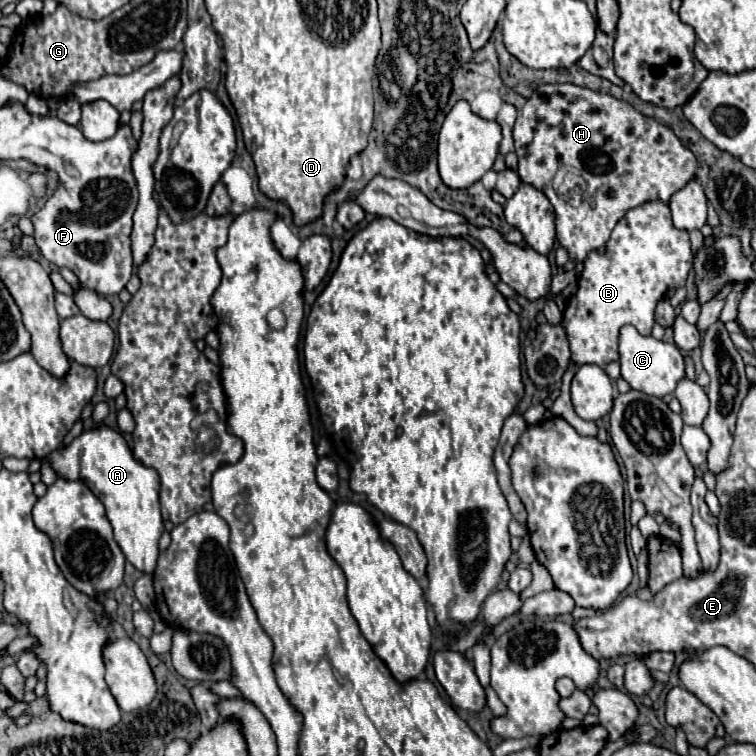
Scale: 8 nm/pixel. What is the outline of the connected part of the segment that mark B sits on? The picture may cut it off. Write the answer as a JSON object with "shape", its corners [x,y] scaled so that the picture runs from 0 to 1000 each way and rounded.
{"shape":[[[864,266],[843,276],[835,276],[811,303],[800,335],[779,335],[774,356],[766,366],[766,382],[753,396],[750,409],[745,411],[745,433],[755,456],[755,478],[761,483],[787,480],[800,488],[808,478],[819,478],[819,435],[824,430],[837,430],[848,443],[861,443],[866,430],[866,406],[880,393],[882,382],[890,377],[906,377],[906,369],[914,358],[914,324],[911,308],[898,306],[888,295],[888,279],[880,269]]]}

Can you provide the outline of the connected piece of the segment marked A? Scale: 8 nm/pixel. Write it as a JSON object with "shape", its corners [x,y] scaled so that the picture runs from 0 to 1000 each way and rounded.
{"shape":[[[134,562],[123,570],[112,570],[97,581],[86,594],[73,594],[60,604],[86,634],[107,634],[139,668],[142,687],[149,697],[152,716],[165,731],[168,742],[189,758],[202,758],[210,737],[210,713],[216,705],[216,681],[210,663],[210,628],[205,620],[189,618],[179,610],[168,583],[160,573]]]}

